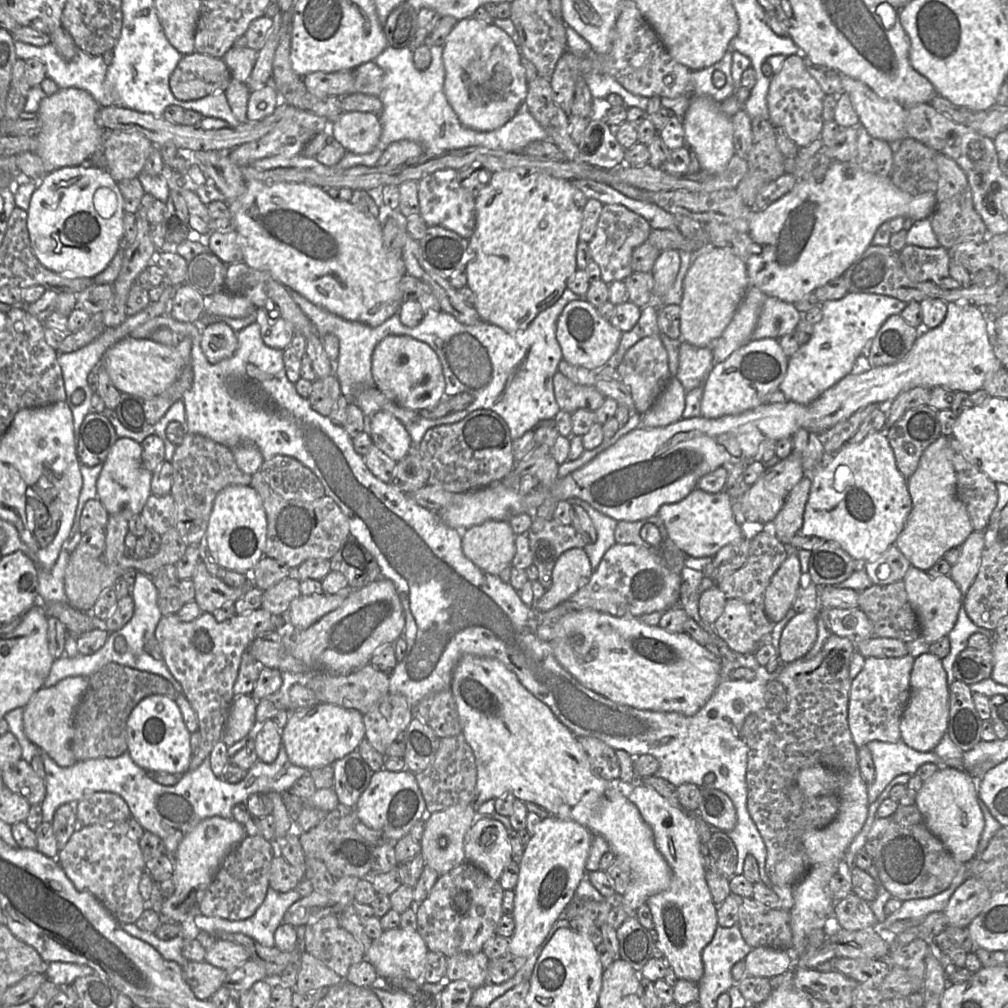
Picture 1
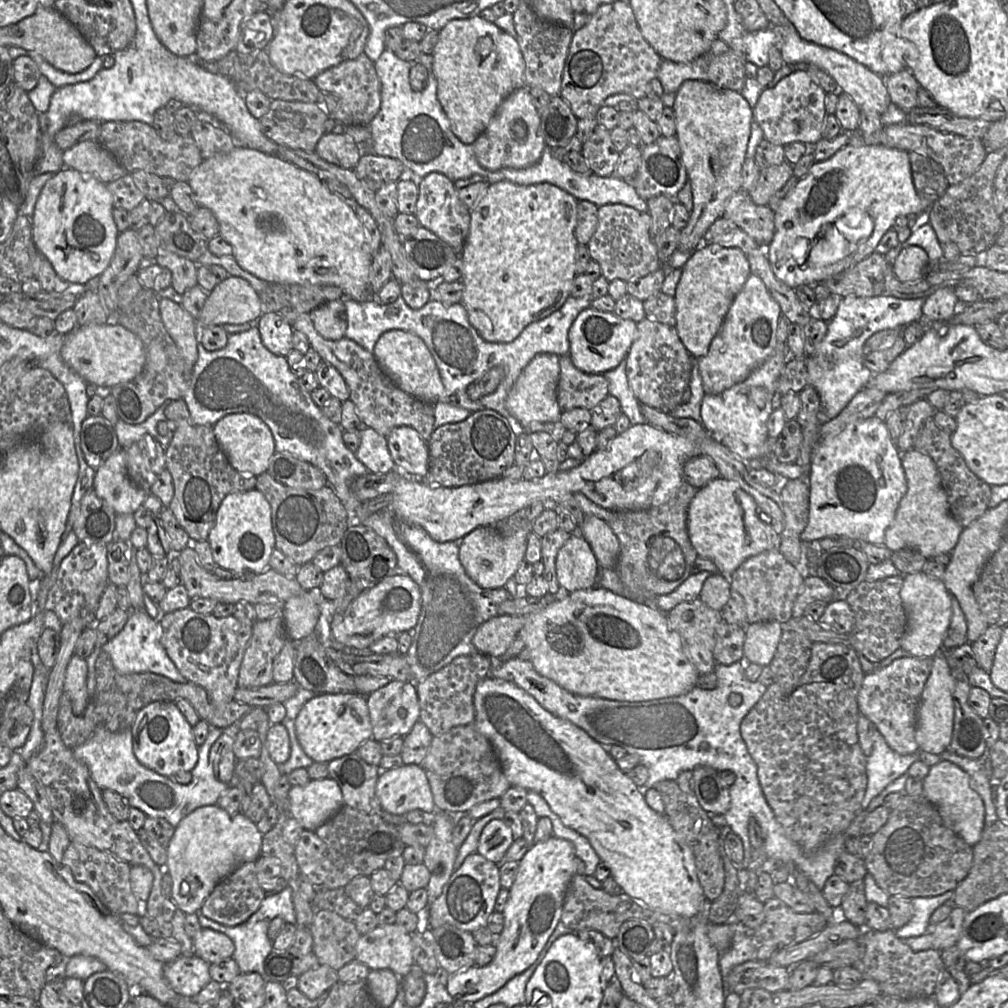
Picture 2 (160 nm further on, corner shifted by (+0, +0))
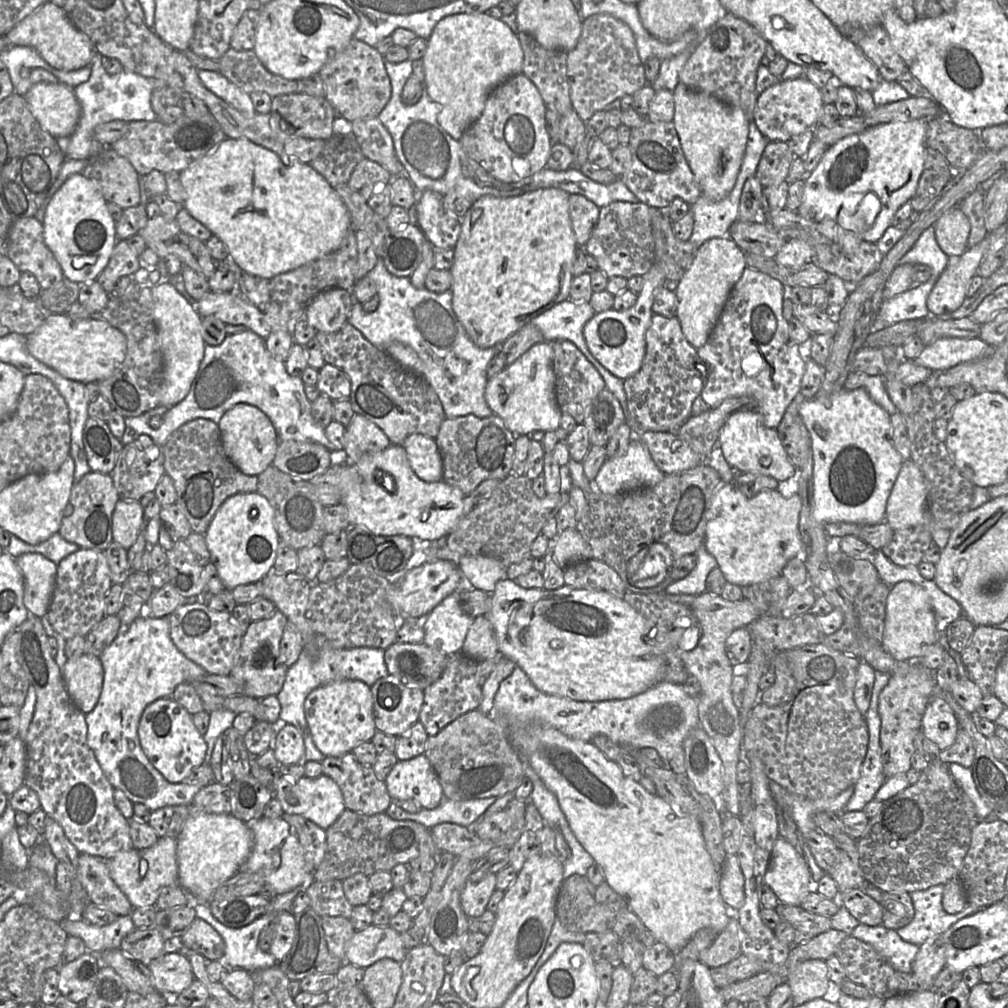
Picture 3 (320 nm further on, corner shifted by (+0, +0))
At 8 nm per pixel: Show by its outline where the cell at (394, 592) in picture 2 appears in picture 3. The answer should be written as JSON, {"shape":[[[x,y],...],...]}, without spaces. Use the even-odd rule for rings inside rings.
{"shape":[[[438,560],[424,563],[407,571],[401,581],[389,586],[387,600],[399,620],[407,618],[424,619],[441,601],[454,591],[463,592],[472,589],[475,588],[457,564],[447,560]]]}

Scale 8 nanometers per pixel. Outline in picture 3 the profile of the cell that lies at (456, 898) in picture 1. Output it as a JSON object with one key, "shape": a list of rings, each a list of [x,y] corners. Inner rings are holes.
{"shape":[[[489,874],[476,883],[467,881],[460,895],[461,907],[466,916],[479,918],[487,909],[487,904],[495,890],[496,874]]]}

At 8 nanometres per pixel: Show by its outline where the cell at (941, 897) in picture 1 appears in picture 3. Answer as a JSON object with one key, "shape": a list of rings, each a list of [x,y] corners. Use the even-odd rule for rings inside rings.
{"shape":[[[942,884],[910,893],[915,915],[908,925],[896,930],[901,939],[920,946],[929,937],[942,935],[964,917],[987,908],[967,905],[957,914],[949,914],[942,906],[943,893]]]}

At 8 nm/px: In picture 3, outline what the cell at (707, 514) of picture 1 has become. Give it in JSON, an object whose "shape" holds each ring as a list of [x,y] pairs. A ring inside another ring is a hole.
{"shape":[[[722,483],[712,496],[707,512],[704,544],[707,551],[716,559],[727,582],[742,588],[765,582],[782,574],[787,562],[802,556],[804,543],[799,531],[799,514],[802,502],[798,494],[784,498],[778,490],[767,490],[754,497],[742,494],[734,483]]]}

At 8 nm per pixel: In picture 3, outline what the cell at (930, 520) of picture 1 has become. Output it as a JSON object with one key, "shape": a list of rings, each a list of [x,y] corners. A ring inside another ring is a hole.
{"shape":[[[912,459],[904,461],[887,501],[885,522],[887,522],[894,532],[923,525],[931,532],[933,543],[939,548],[944,549],[948,543],[951,530],[939,528],[934,524],[927,508],[927,495],[928,482],[922,471]]]}

